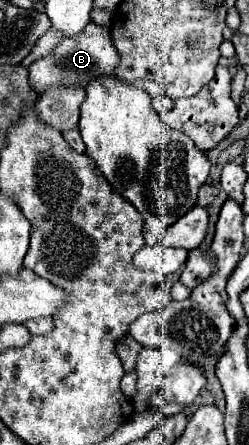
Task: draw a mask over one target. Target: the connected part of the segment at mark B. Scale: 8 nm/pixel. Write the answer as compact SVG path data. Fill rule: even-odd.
M89 22L83 28L83 32L79 32L77 36L63 38L47 56L35 60L29 66L29 82L31 82L31 88L39 96L45 94L53 86L81 86L81 88L85 88L91 80L95 80L99 76L115 76L117 64L119 64L119 54L117 54L117 48L113 46L109 28Z

